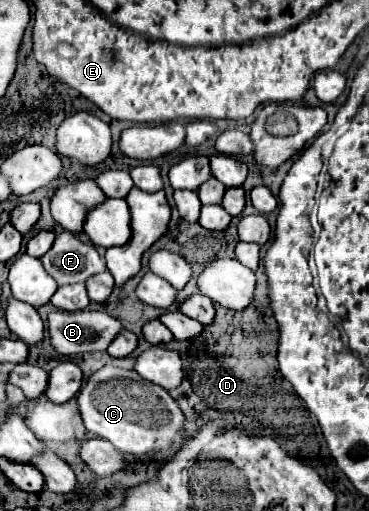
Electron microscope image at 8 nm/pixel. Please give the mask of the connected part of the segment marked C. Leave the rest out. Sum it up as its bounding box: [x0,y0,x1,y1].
[77,366,185,456]

